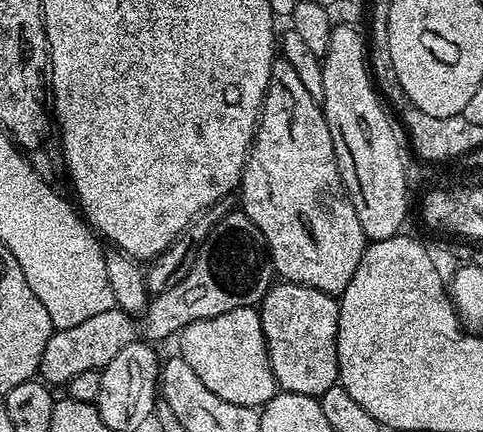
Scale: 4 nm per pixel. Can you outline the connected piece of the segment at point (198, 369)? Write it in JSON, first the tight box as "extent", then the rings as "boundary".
{"extent":[178,308,278,409],"boundary":[[[255,308],[226,311],[226,315],[214,315],[214,319],[198,319],[180,330],[179,341],[178,356],[190,363],[194,375],[198,375],[218,399],[256,409],[263,407],[278,391],[260,315]]]}

